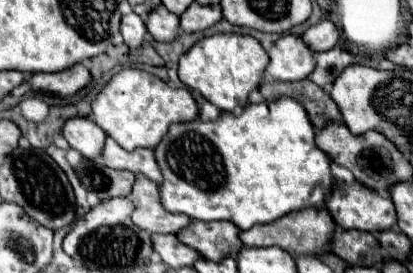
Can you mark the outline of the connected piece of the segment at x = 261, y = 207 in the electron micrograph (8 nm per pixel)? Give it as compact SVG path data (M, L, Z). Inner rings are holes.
M278 97L276 101L250 103L242 113L220 113L216 121L186 121L170 125L164 141L156 145L156 163L164 175L160 185L160 203L170 213L184 213L200 221L232 221L238 229L250 229L256 223L272 223L298 209L318 207L326 199L334 177L328 155L314 143L314 127L298 101Z

